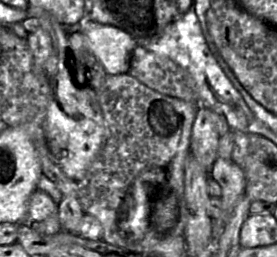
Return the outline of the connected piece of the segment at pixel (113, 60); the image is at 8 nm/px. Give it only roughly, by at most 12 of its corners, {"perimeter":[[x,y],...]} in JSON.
{"perimeter":[[83,17],[83,39],[107,75],[128,74],[135,41]]}

